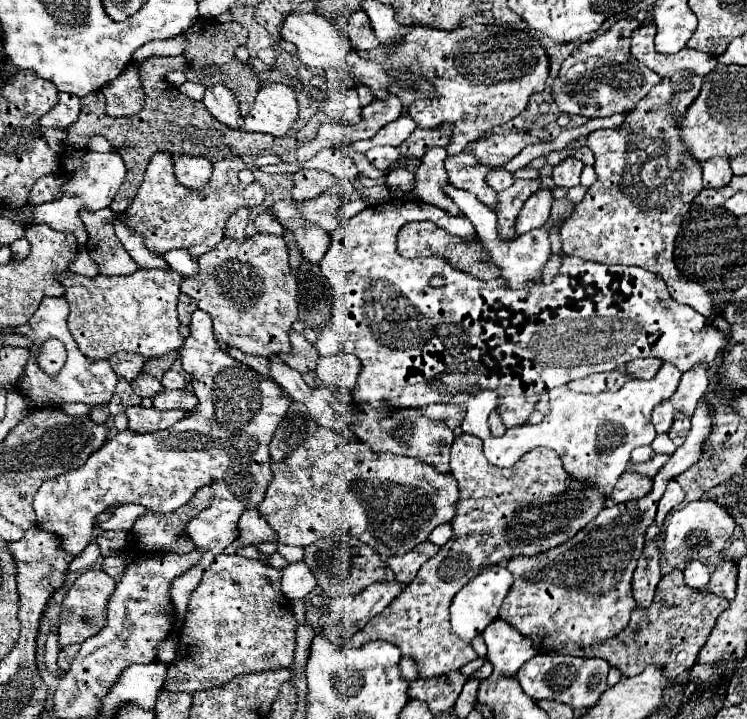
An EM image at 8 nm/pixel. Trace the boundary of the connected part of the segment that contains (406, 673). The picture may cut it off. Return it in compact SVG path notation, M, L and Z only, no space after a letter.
M402 656L400 660L400 670L402 670L402 676L408 680L408 682L414 682L418 678L418 668L416 668L416 662L412 660L412 656Z

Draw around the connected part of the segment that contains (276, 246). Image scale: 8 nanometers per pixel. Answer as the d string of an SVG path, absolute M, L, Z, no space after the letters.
M252 234L242 242L224 236L216 248L198 258L198 264L198 274L184 278L180 288L212 318L214 336L220 346L236 346L256 356L292 350L288 328L298 318L298 294L282 236Z

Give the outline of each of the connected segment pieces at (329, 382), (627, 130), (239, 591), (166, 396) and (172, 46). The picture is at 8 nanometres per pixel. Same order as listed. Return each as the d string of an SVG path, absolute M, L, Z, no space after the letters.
M348 352L320 356L314 372L324 386L346 386L352 390L360 374L360 360Z
M676 72L676 76L662 78L632 112L626 112L622 126L594 130L586 136L586 146L596 156L594 170L598 180L588 188L572 218L560 228L560 236L562 250L570 256L600 264L640 266L660 274L676 302L692 306L710 326L730 336L728 322L714 310L710 292L702 284L682 276L674 264L674 242L680 232L680 218L688 214L692 200L704 188L702 166L684 152L678 130L680 116L684 116L698 96L702 80L704 78L694 72Z
M220 554L192 592L176 658L168 664L164 690L196 692L224 684L238 674L290 668L296 646L296 618L280 590L280 570L244 556Z
M164 390L164 392L156 394L152 400L154 400L154 406L158 410L184 410L184 412L190 412L198 404L198 398L188 390Z
M184 34L176 36L176 38L168 38L168 40L154 40L148 42L144 46L140 46L140 50L136 50L136 56L132 56L136 62L142 62L150 56L178 56L182 54L186 48L184 44Z

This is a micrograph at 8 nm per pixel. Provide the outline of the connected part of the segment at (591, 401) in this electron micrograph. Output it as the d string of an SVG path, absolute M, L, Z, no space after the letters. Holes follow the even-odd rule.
M662 364L658 374L650 380L630 380L618 392L604 394L580 394L566 386L554 388L552 412L540 424L508 428L504 436L492 436L488 428L488 412L494 408L494 390L480 390L466 402L466 418L462 430L474 434L484 442L484 454L491 464L500 468L512 467L525 453L536 448L552 448L568 472L570 478L594 486L604 498L612 496L612 488L620 474L628 468L630 452L638 446L648 446L656 438L652 426L652 410L662 400L670 398L680 382L682 372L674 364ZM488 394L492 398L488 398Z

